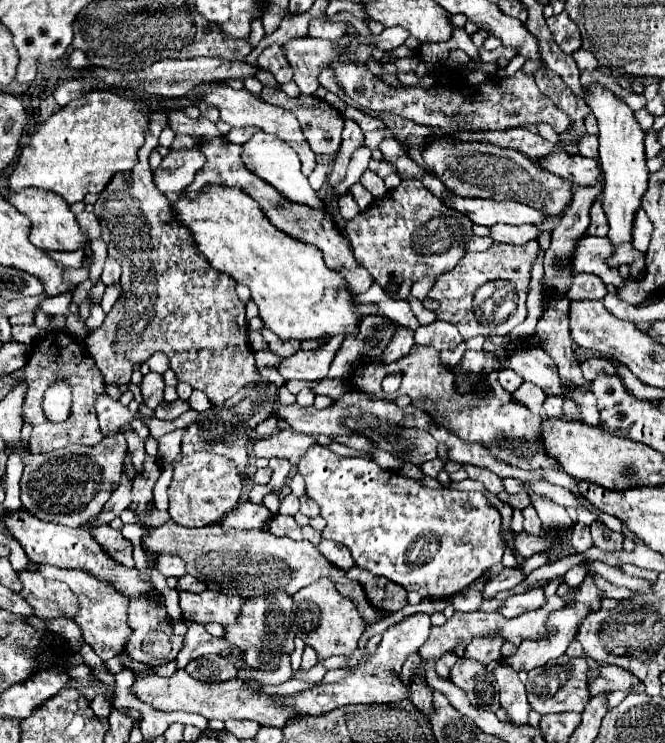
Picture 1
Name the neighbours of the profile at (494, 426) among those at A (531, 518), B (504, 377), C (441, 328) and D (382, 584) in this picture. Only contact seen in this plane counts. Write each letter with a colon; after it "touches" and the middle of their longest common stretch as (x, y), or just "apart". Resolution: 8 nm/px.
A: apart
B: touches (501, 386)
C: touches (428, 346)
D: apart

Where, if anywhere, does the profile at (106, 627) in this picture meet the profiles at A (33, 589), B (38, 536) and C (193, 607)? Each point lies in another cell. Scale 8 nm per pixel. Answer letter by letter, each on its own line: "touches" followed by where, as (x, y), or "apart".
A: touches (66, 586)
B: touches (111, 583)
C: apart

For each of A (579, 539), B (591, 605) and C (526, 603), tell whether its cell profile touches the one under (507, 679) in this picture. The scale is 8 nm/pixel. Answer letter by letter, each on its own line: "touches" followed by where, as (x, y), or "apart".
A: apart
B: touches (509, 665)
C: apart

